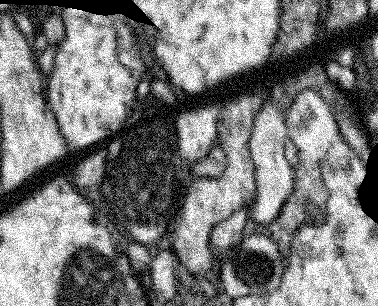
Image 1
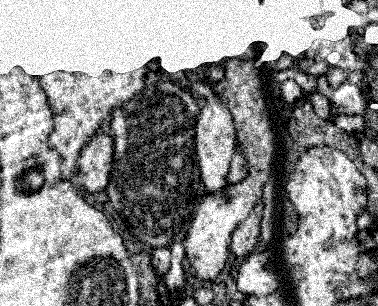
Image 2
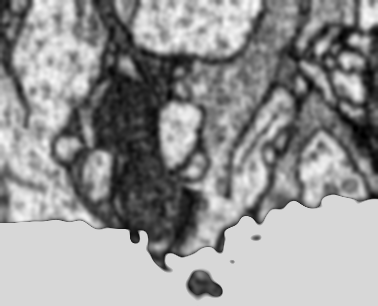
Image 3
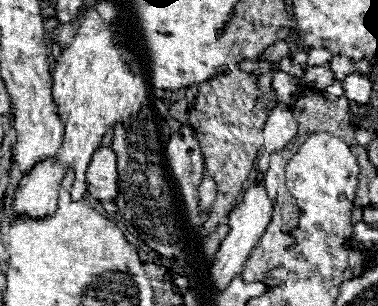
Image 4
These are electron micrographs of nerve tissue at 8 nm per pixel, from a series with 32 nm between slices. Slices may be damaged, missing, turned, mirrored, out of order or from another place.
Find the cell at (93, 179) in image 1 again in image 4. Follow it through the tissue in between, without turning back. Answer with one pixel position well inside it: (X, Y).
(101, 176)

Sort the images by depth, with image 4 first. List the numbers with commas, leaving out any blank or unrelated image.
4, 2, 3, 1

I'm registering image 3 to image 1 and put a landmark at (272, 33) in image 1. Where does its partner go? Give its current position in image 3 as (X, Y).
(258, 15)

